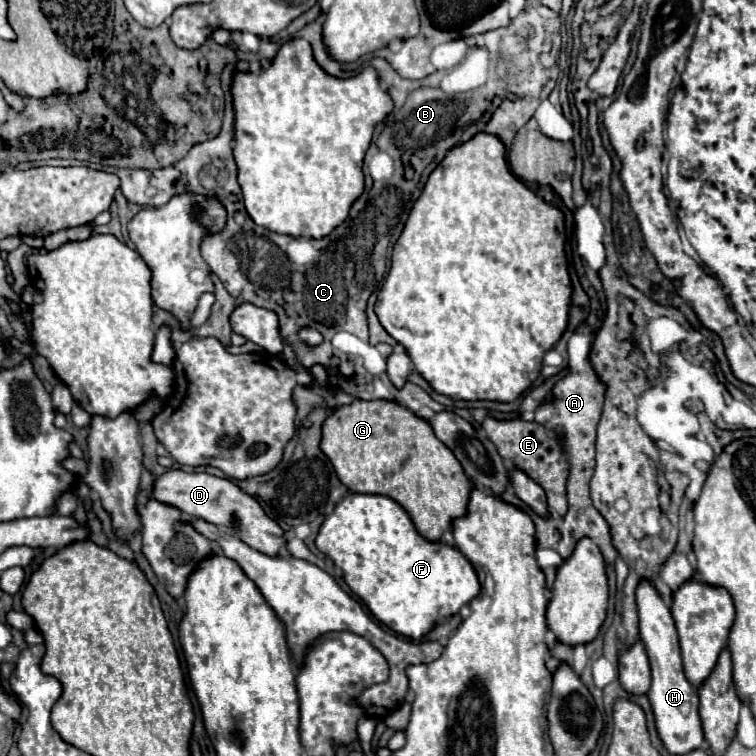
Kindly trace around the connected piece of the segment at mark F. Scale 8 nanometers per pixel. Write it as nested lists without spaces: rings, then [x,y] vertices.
[[[381,494],[345,496],[323,522],[315,544],[319,552],[327,554],[335,566],[343,570],[343,578],[353,594],[357,594],[367,604],[379,622],[413,640],[421,640],[437,624],[439,616],[457,614],[463,604],[471,602],[481,592],[479,576],[459,548],[423,538],[413,526],[409,514],[395,500]]]

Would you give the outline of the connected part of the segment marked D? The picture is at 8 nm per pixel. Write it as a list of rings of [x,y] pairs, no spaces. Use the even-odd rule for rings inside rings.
[[[169,470],[153,482],[153,498],[179,508],[187,516],[199,516],[201,520],[207,520],[219,528],[237,532],[247,546],[259,548],[259,552],[267,552],[267,556],[279,556],[281,548],[287,544],[283,528],[267,516],[267,512],[253,496],[245,494],[231,480],[223,480],[211,474],[187,474],[181,470]]]

